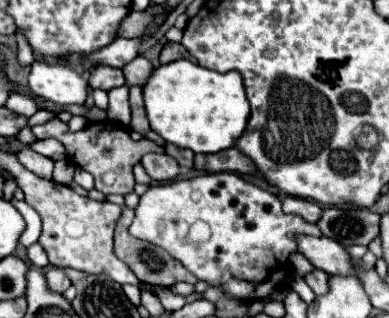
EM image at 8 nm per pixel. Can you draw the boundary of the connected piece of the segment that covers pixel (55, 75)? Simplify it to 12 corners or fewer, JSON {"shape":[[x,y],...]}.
{"shape":[[36,61],[30,89],[58,105],[82,105],[88,81],[66,65]]}

